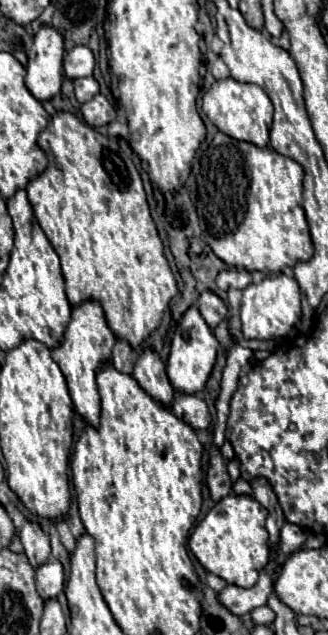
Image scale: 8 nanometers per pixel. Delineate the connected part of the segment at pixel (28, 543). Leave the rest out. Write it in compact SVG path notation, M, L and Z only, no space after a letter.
M25 522L25 526L19 530L19 538L21 538L21 544L25 548L23 554L27 556L27 560L33 568L39 568L41 564L45 564L49 560L49 556L51 556L49 538L41 530L39 524Z

